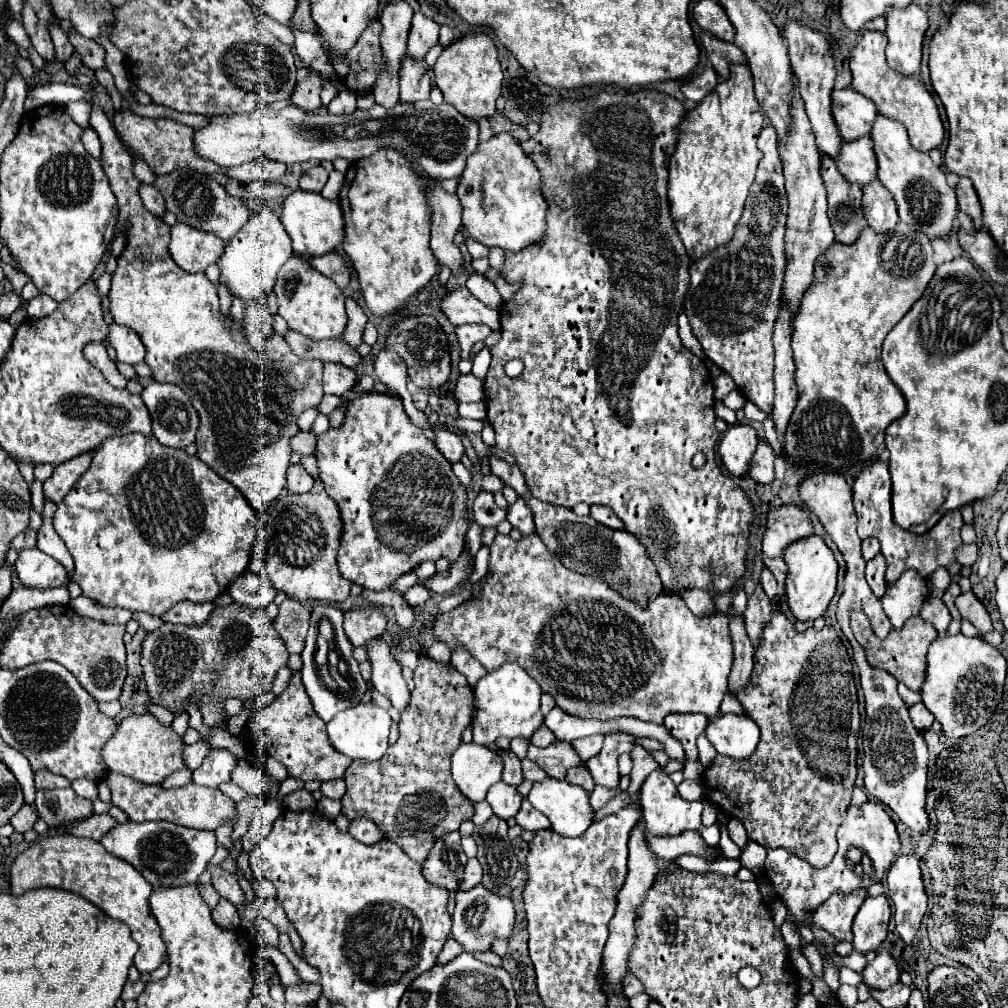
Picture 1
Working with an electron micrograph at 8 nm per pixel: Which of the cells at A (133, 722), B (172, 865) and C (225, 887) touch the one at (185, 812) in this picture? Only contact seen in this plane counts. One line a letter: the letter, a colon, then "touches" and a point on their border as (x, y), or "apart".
A: touches (133, 779)
B: touches (172, 822)
C: apart

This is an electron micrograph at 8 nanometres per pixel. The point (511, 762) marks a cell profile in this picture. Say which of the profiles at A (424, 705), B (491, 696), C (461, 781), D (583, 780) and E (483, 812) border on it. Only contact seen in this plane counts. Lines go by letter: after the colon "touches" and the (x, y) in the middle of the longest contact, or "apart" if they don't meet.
A: apart
B: touches (495, 740)
C: touches (502, 765)
D: apart
E: apart

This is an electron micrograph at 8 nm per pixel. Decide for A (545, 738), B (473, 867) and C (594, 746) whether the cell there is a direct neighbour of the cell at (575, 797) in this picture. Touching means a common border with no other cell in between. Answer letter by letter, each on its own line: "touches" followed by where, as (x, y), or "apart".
A: apart
B: apart
C: apart

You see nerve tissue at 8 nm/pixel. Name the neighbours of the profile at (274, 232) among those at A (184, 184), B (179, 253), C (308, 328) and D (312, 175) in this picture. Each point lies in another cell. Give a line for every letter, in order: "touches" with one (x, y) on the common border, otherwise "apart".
A: touches (240, 228)
B: touches (221, 253)
C: touches (279, 271)
D: apart

